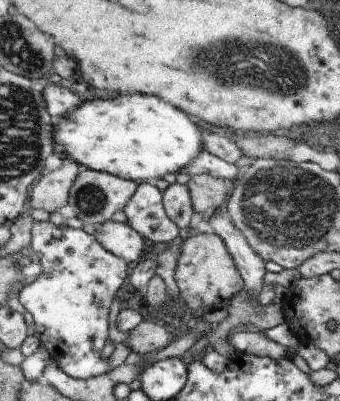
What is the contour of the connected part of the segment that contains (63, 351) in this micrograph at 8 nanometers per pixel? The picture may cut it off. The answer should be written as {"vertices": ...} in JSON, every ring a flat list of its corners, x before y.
{"vertices":[[44,220,33,225,32,249,42,265,42,273,20,291,19,303,32,315,35,329,40,334,41,343,49,348,51,357,68,374,74,378,86,380,100,377,114,371,110,361,104,359,104,347,108,343,110,325,115,316,110,309,112,300,120,287,126,283,132,265,122,257,106,249,95,235,90,235,82,228,56,225]]}

